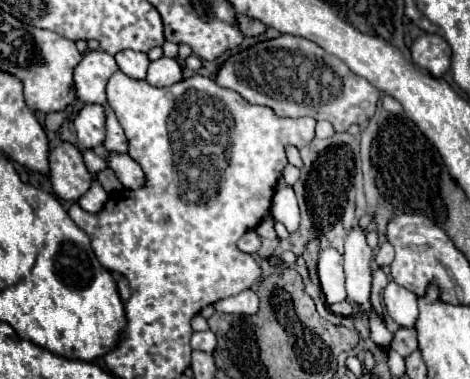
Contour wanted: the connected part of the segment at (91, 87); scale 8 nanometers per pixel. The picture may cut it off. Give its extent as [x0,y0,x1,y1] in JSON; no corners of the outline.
[74,50,118,104]

